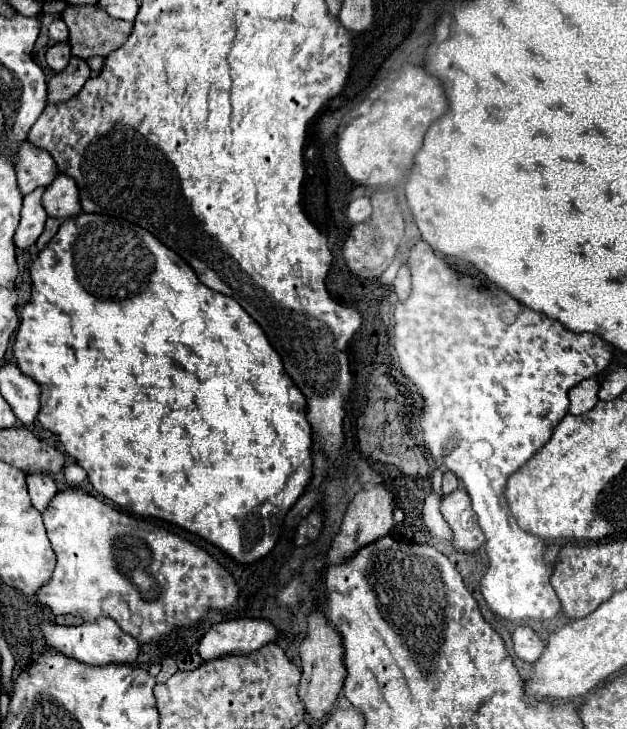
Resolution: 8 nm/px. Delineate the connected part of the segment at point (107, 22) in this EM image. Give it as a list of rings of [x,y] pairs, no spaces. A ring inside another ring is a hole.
[[[70,5],[66,7],[66,11],[62,13],[64,23],[70,29],[70,47],[72,47],[72,55],[76,57],[92,57],[92,55],[100,55],[106,57],[112,51],[120,49],[130,33],[132,33],[132,23],[124,21],[124,19],[114,19],[108,13],[104,13],[104,9],[100,9],[98,5]]]

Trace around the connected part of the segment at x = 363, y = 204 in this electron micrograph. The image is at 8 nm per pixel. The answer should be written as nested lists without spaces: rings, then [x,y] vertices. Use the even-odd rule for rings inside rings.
[[[358,197],[358,199],[354,199],[354,201],[350,201],[350,205],[346,209],[346,217],[348,217],[350,225],[368,221],[370,219],[370,213],[372,213],[370,197]]]

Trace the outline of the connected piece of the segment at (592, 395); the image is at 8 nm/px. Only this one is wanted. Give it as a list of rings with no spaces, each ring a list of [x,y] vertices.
[[[592,377],[592,379],[586,379],[582,383],[578,383],[576,387],[570,389],[570,413],[572,415],[580,415],[580,413],[586,413],[588,409],[592,409],[598,401],[598,387],[600,387],[600,381],[598,377]]]

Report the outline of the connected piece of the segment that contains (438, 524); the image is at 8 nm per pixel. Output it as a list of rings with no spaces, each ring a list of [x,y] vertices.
[[[434,489],[430,491],[430,495],[424,499],[424,507],[422,507],[422,521],[430,532],[432,537],[438,539],[450,539],[450,529],[440,513],[440,497],[434,493]]]

